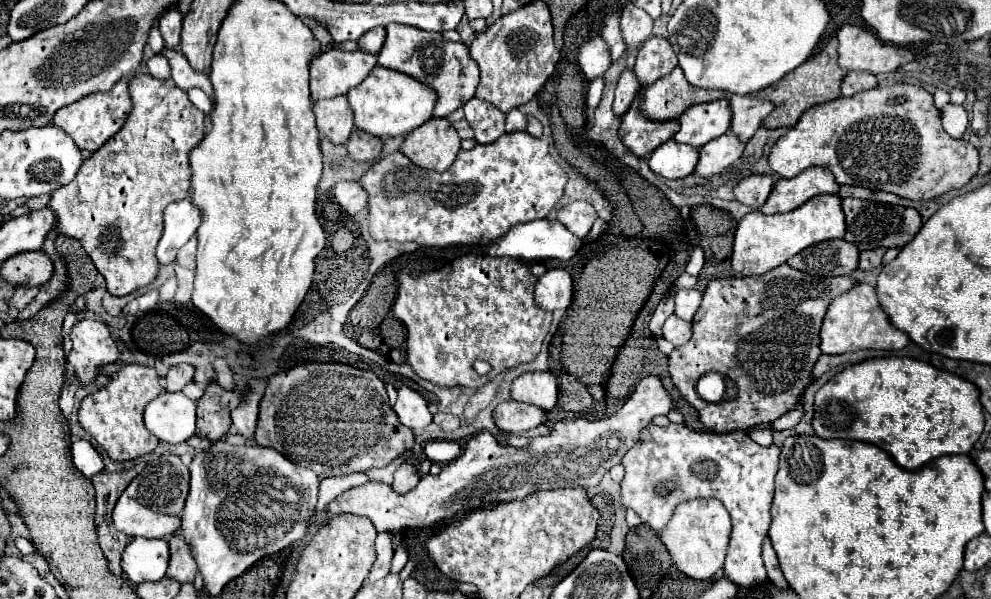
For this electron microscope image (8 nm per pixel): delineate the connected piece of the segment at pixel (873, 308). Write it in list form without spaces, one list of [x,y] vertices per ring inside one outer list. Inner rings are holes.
[[[856,283],[850,291],[836,297],[824,315],[824,323],[820,327],[820,351],[826,355],[842,355],[860,349],[886,349],[898,351],[910,343],[908,335],[900,333],[888,323],[888,315],[884,315],[882,307],[878,305],[876,291],[872,285]]]

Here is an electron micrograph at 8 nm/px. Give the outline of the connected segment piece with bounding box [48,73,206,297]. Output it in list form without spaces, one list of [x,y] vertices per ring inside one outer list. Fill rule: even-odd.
[[[138,73],[130,81],[130,95],[134,107],[124,127],[108,143],[104,143],[104,147],[94,151],[82,163],[76,179],[56,189],[48,203],[58,217],[56,231],[82,243],[96,269],[106,279],[108,293],[118,297],[142,289],[156,279],[160,267],[156,259],[156,245],[162,235],[162,213],[174,199],[184,199],[186,193],[190,195],[192,169],[188,155],[206,135],[206,115],[190,103],[186,91],[178,89],[172,79],[156,79],[152,75]]]

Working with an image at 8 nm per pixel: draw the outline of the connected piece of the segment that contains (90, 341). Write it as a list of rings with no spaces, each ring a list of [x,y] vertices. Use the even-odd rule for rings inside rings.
[[[82,319],[70,331],[72,349],[66,355],[66,377],[76,377],[82,387],[96,381],[98,369],[116,363],[120,351],[108,327],[98,319]]]

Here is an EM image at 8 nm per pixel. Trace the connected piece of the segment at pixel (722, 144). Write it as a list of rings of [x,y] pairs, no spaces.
[[[726,131],[722,137],[700,147],[700,161],[694,173],[702,177],[712,177],[716,173],[722,173],[728,165],[732,165],[744,153],[744,147],[746,143],[742,143],[734,135],[734,131]]]

